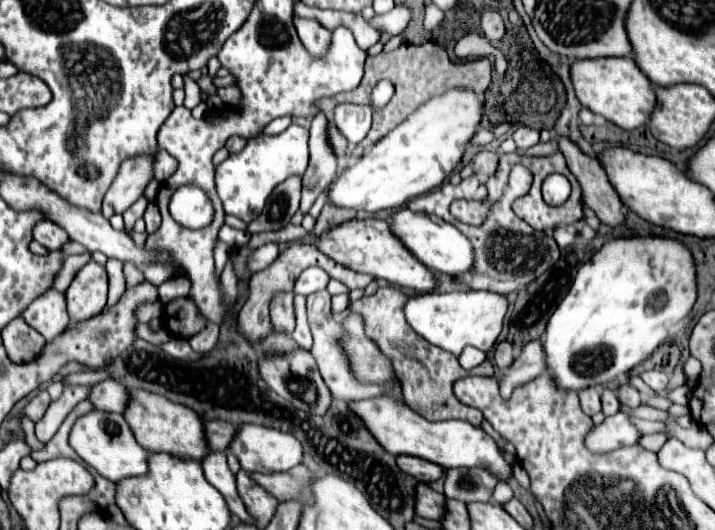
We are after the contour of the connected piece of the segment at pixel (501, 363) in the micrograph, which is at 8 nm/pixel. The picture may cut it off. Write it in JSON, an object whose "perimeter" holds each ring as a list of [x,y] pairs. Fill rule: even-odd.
{"perimeter":[[[506,341],[498,343],[498,345],[496,345],[496,349],[494,349],[494,361],[496,361],[496,367],[498,367],[500,371],[508,369],[508,367],[510,367],[510,363],[514,361],[512,345],[510,345],[510,343],[506,343]]]}

